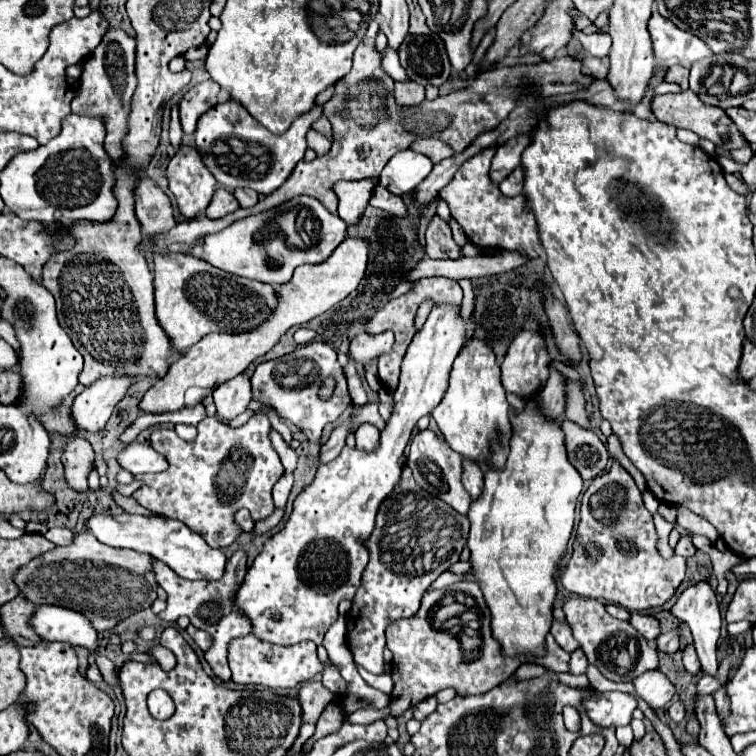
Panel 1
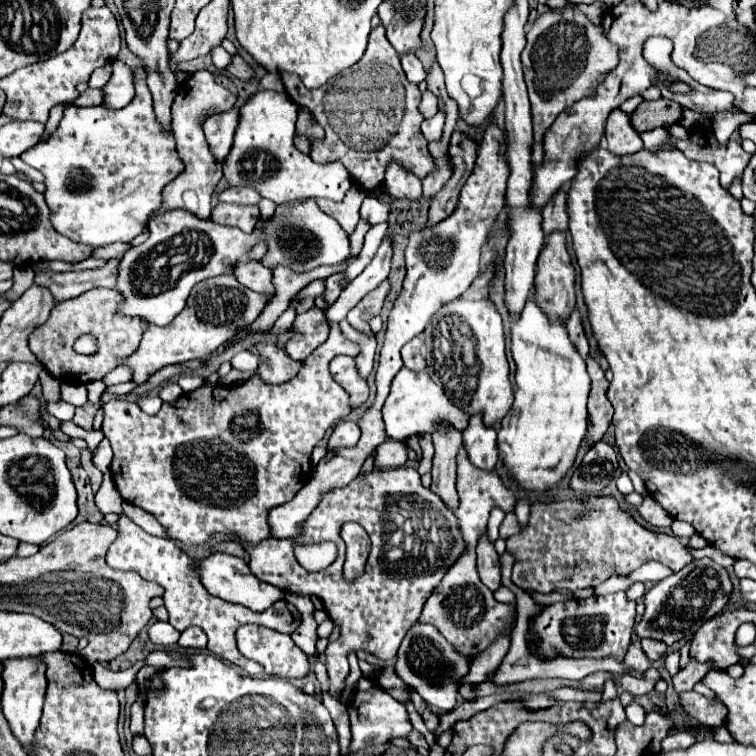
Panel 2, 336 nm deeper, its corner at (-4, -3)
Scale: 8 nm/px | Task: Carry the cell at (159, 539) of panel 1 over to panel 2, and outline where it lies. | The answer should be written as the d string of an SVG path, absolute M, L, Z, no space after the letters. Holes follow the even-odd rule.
M213 552L211 556L199 560L197 564L199 568L199 578L201 578L201 584L207 588L209 594L221 598L221 600L227 600L227 602L235 602L235 604L243 604L255 612L261 612L265 608L269 608L273 602L281 600L283 598L283 592L275 586L269 586L265 582L261 582L259 578L255 578L249 570L249 566L245 564L245 560L241 558L235 558L235 556L229 556L229 554L223 554L223 552Z

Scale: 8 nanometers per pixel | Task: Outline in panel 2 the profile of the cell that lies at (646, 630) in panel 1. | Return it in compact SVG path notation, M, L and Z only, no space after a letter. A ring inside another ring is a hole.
M643 638L643 640L641 640L641 648L643 648L643 652L647 654L647 658L649 658L649 660L657 660L657 658L665 656L665 652L667 652L667 646L665 646L663 642L647 640L647 638Z

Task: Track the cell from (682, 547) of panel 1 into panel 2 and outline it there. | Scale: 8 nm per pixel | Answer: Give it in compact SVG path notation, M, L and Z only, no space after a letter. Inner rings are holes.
M709 558L691 560L685 568L661 580L645 594L645 614L635 626L635 632L639 634L639 638L661 640L667 646L679 640L687 640L729 602L731 590L733 584L725 568L717 566Z

